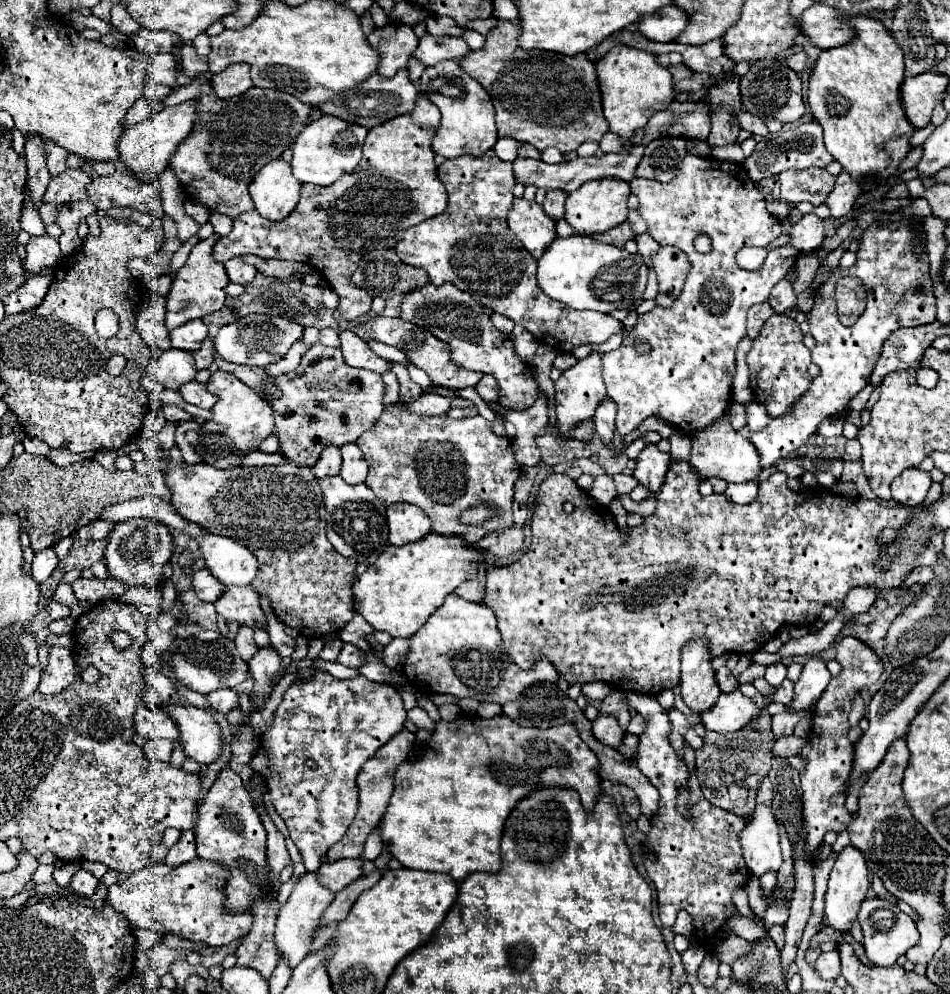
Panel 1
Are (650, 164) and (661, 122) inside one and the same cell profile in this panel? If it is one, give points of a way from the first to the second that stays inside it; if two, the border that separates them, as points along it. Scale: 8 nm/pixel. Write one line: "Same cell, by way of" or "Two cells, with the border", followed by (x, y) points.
Two cells, with the border (646, 145), (649, 142), (651, 142), (651, 140), (658, 138), (660, 135), (683, 136), (683, 138), (686, 139)

